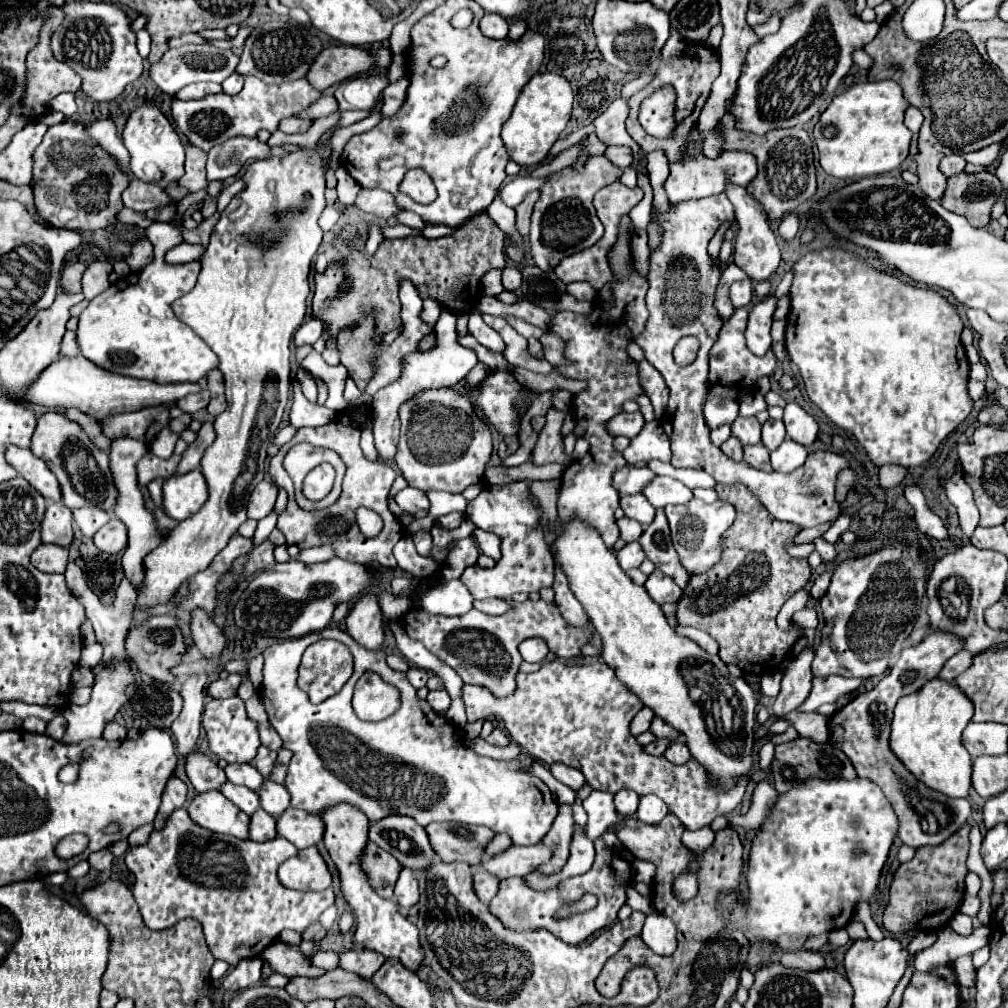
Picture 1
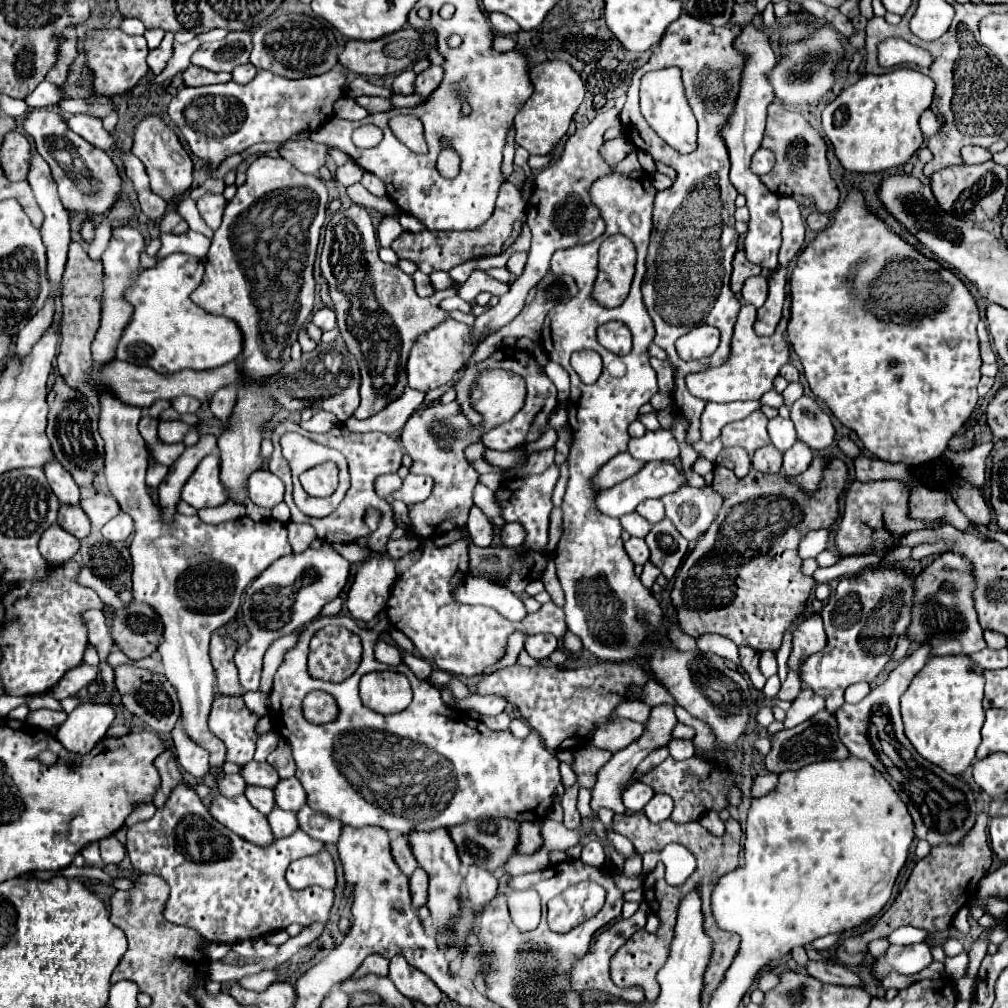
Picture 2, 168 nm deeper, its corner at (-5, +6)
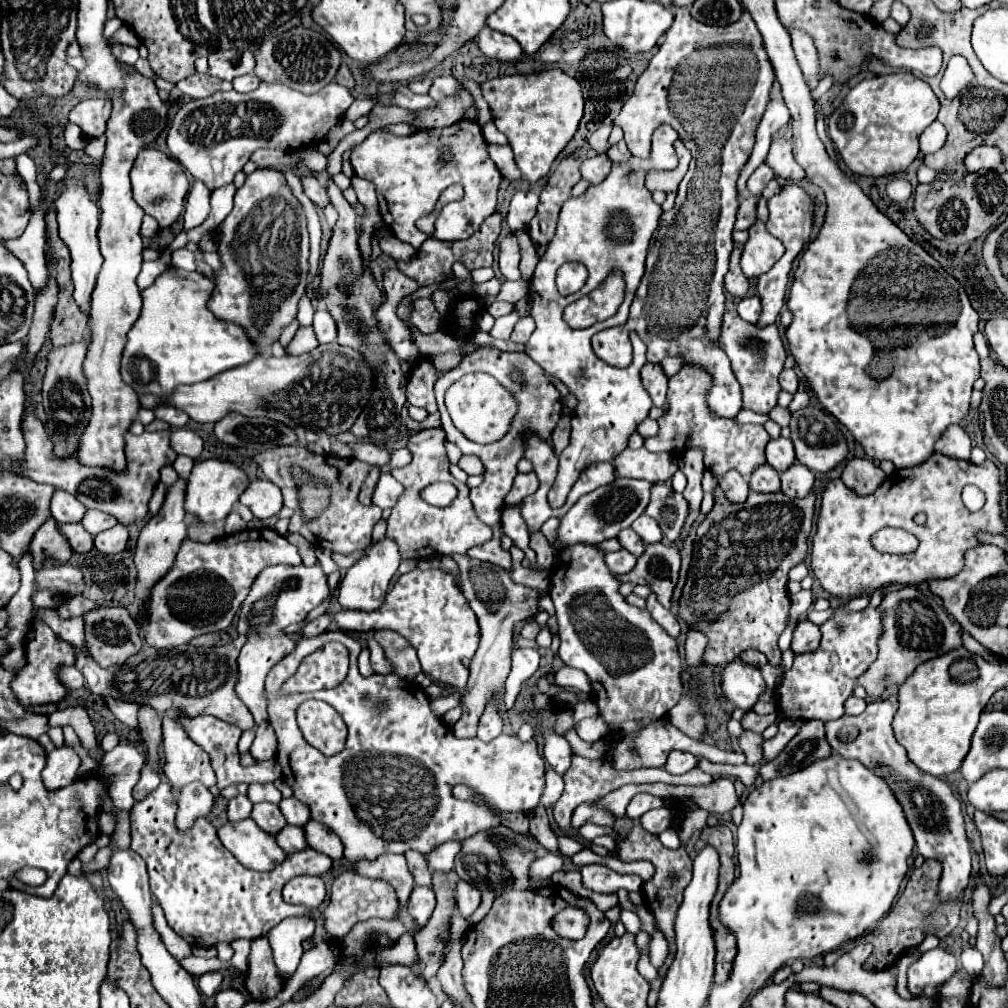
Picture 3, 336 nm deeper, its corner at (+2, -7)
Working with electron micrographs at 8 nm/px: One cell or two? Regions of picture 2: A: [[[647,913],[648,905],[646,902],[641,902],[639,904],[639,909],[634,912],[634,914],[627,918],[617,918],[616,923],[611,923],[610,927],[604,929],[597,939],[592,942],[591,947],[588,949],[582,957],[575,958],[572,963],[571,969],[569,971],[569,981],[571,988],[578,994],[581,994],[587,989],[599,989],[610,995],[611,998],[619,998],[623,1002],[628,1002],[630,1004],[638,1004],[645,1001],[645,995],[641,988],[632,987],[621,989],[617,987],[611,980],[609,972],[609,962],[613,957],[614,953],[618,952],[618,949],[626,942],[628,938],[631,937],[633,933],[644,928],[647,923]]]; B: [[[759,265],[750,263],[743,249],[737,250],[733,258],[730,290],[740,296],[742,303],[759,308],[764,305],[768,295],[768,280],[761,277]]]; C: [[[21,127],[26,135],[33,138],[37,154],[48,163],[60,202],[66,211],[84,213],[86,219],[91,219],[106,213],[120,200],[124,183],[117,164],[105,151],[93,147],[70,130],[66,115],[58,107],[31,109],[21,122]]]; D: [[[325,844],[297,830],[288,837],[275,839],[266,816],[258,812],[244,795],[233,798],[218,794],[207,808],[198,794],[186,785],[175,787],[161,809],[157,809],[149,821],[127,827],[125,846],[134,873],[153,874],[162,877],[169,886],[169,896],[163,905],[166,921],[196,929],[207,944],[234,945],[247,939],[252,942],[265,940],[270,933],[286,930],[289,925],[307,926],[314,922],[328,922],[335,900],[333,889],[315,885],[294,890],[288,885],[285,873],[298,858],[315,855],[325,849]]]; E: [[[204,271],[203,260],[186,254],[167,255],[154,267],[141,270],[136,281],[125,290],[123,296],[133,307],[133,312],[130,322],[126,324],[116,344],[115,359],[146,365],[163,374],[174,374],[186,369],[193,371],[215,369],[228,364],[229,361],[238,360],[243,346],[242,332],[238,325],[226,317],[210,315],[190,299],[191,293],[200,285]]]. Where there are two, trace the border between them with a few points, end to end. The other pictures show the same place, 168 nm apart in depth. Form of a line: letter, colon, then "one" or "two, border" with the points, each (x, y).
A: one
B: two, border (759, 276), (750, 276), (743, 283), (739, 295)
C: one
D: two, border (208, 808), (209, 813), (219, 823), (250, 843), (267, 845), (275, 839)
E: one

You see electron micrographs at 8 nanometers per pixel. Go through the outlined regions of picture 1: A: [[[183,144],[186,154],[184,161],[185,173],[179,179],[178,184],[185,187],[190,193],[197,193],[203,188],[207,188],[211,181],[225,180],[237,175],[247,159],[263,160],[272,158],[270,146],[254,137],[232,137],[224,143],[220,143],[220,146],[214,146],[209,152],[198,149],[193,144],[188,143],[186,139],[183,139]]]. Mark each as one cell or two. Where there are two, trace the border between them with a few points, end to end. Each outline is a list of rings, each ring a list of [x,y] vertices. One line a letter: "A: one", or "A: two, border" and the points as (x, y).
A: two, border (208, 152), (205, 159), (205, 178), (208, 182)

